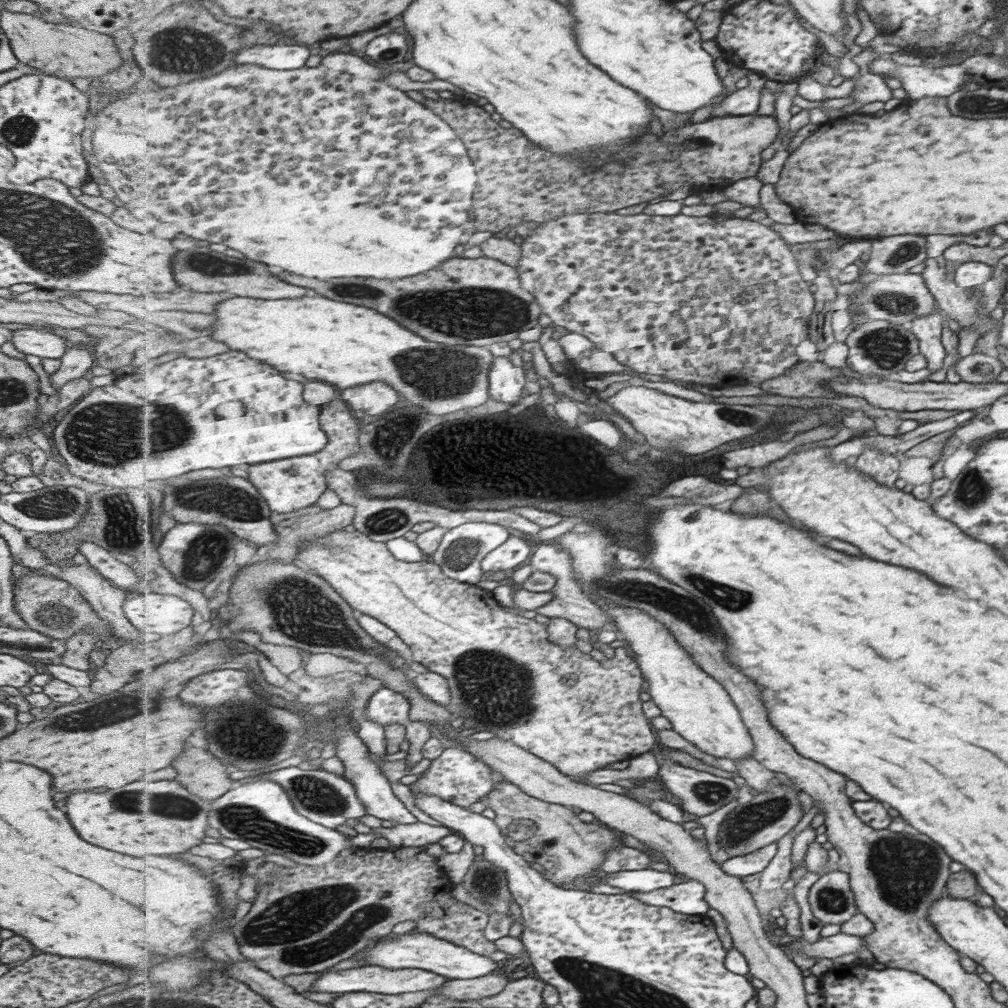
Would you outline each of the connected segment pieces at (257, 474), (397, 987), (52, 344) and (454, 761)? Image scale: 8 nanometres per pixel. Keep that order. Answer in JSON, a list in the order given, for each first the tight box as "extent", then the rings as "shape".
[{"extent":[246,396,362,514],"shape":[[[340,396],[320,407],[323,408],[320,414],[321,428],[328,436],[328,443],[324,449],[315,454],[246,467],[248,478],[269,503],[271,512],[287,514],[315,505],[320,496],[328,489],[328,472],[337,470],[345,458],[355,456],[355,454],[359,454],[359,450],[362,450],[359,440],[361,426],[359,426],[359,420],[353,416],[348,402]]]},{"extent":[310,965,450,995],"shape":[[[365,965],[349,970],[325,971],[314,982],[310,988],[313,992],[338,992],[347,994],[348,992],[370,992],[387,995],[401,995],[409,992],[437,991],[445,987],[450,978],[429,972],[423,969],[393,970],[384,966]]]},{"extent":[11,329,69,358],"shape":[[[38,329],[13,330],[11,339],[13,346],[25,354],[33,354],[39,358],[61,358],[69,344],[64,338]]]},{"extent":[409,747,494,809],"shape":[[[449,747],[431,761],[428,769],[414,783],[411,783],[409,788],[413,795],[438,796],[447,802],[469,809],[469,806],[477,804],[482,798],[488,796],[493,790],[494,783],[493,770],[488,764],[465,749]]]}]

